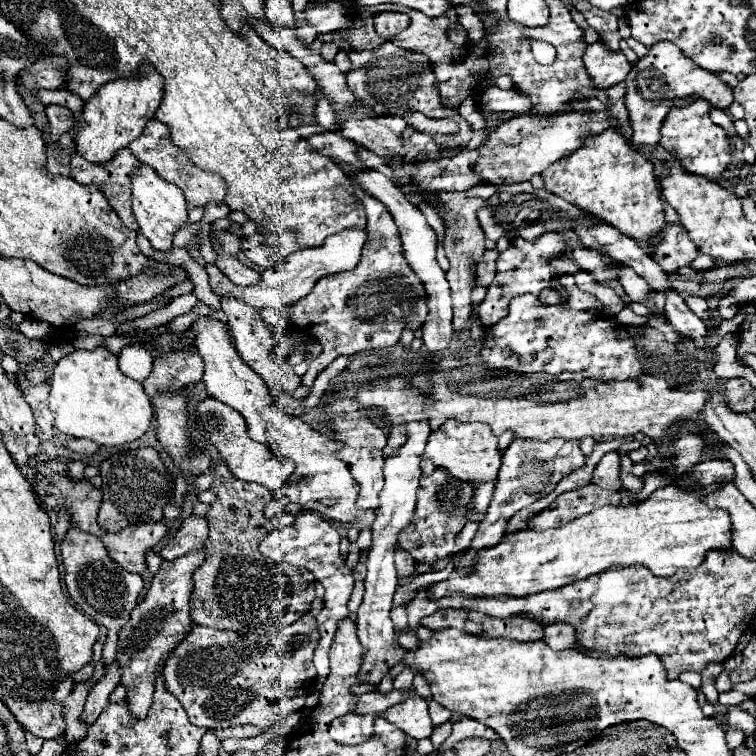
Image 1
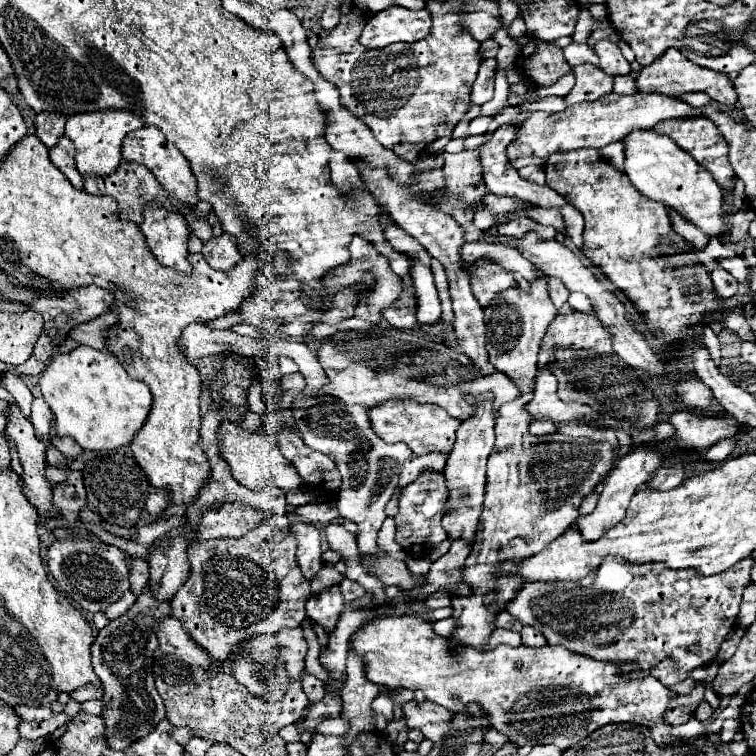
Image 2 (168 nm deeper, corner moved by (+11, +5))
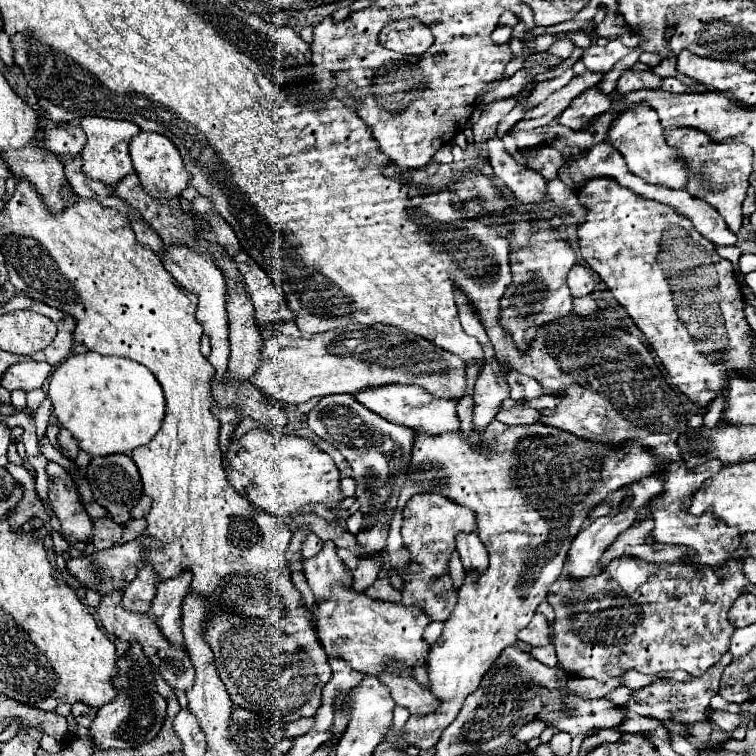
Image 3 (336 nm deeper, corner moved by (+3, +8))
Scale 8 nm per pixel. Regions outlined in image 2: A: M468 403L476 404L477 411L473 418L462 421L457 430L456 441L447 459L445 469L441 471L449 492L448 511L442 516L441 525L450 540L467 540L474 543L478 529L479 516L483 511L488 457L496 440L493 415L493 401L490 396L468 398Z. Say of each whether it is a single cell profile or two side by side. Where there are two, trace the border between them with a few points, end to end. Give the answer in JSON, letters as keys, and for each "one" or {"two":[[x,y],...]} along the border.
{"A":"one"}

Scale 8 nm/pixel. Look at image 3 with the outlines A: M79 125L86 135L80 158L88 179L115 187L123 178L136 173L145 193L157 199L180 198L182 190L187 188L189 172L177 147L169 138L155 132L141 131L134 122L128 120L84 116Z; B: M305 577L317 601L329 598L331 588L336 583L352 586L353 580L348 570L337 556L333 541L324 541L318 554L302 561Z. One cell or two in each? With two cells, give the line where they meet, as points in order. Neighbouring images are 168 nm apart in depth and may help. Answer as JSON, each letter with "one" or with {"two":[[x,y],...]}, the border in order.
{"A":{"two":[[141,131],[130,140],[128,145],[129,155],[135,172]]},"B":"one"}

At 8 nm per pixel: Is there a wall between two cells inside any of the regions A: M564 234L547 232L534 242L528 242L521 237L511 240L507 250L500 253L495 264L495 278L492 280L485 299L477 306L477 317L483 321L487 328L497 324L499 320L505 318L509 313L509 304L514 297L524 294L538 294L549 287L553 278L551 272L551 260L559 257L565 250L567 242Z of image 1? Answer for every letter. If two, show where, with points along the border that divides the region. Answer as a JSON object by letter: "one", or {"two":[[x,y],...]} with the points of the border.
{"A":"one"}

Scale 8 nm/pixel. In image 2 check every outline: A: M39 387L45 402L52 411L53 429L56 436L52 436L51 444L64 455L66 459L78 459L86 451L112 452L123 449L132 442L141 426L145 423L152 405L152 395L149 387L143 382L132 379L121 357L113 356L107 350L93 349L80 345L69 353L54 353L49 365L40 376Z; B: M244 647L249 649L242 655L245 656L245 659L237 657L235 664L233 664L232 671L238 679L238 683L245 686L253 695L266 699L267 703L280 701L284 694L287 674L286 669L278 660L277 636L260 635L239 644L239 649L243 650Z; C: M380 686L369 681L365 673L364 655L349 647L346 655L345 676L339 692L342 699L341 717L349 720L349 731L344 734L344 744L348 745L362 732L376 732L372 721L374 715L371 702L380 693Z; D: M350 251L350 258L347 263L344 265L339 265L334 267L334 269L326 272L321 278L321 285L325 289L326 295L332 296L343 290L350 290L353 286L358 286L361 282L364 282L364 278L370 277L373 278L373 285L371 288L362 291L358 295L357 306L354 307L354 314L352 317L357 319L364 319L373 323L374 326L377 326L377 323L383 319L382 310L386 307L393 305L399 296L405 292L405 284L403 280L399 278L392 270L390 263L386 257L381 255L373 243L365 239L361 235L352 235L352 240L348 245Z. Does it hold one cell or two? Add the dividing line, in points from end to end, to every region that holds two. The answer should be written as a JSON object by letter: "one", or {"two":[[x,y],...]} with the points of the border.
{"A":{"two":[[56,436],[71,437],[83,450]]},"B":"one","C":"one","D":"one"}

